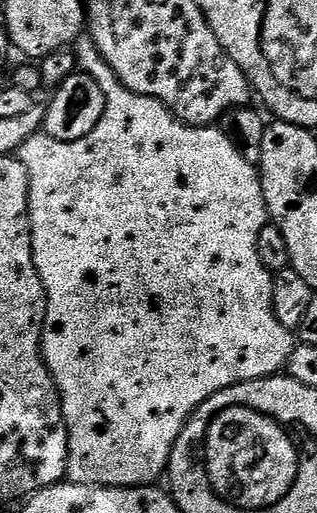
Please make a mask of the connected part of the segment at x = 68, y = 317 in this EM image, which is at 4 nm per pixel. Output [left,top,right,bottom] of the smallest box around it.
[18,36,294,486]

